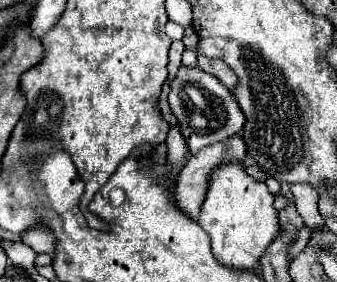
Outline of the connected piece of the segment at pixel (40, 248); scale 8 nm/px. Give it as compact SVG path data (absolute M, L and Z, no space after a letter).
M47 226L27 228L27 232L21 234L21 242L31 246L37 254L49 254L51 258L55 256L57 240L55 240L55 234Z

